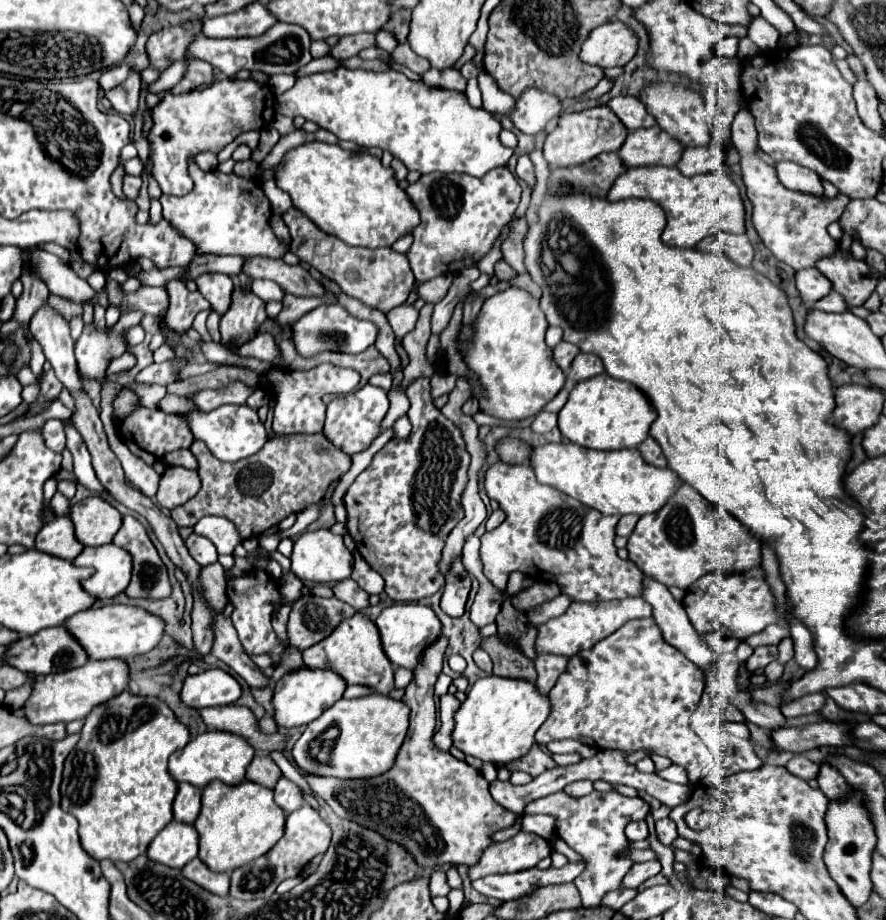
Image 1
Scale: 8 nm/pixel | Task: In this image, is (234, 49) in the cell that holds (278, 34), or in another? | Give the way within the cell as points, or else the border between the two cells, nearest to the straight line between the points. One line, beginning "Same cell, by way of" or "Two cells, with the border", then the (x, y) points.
Same cell, by way of (256, 45)

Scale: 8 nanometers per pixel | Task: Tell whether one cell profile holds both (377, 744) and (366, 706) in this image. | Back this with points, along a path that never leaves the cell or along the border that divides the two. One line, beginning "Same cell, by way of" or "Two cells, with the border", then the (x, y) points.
Same cell, by way of (367, 726)

